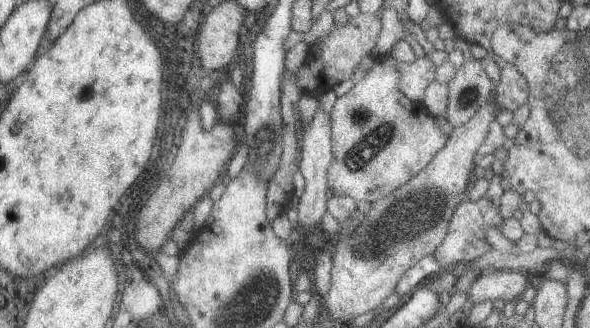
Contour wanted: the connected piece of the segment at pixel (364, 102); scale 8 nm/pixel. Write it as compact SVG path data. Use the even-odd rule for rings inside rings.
M385 54L373 62L347 94L335 100L330 111L332 160L326 171L326 184L333 195L348 196L357 202L375 202L423 170L446 142L447 136L439 129L436 118L419 101L409 101L399 90L397 67L395 58Z

